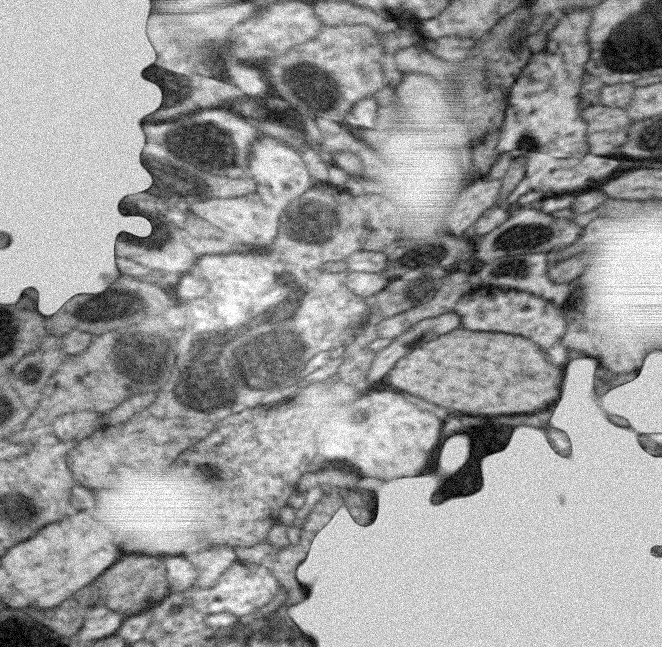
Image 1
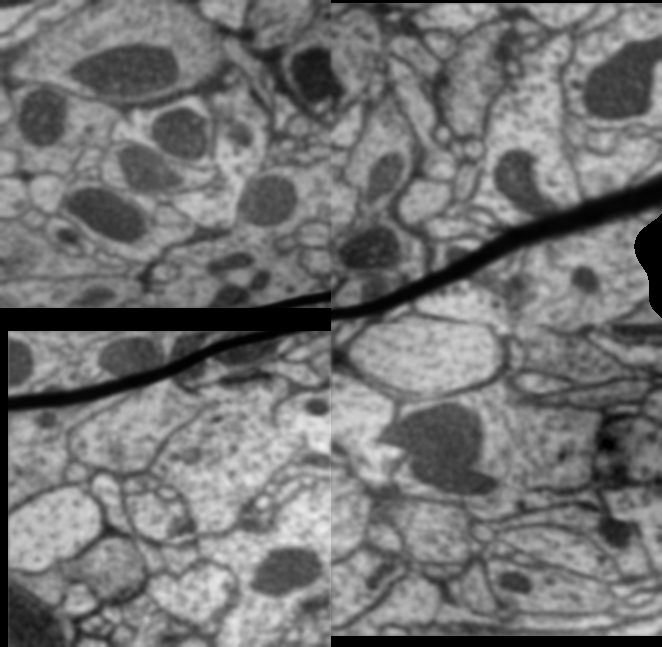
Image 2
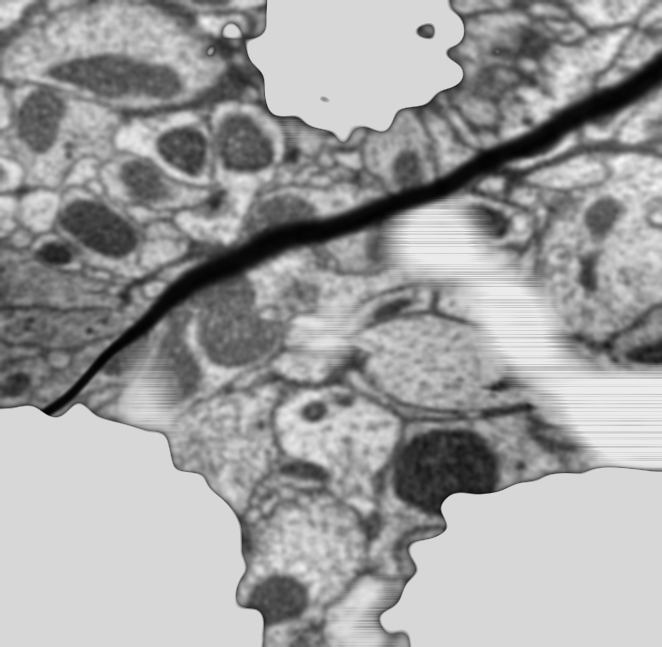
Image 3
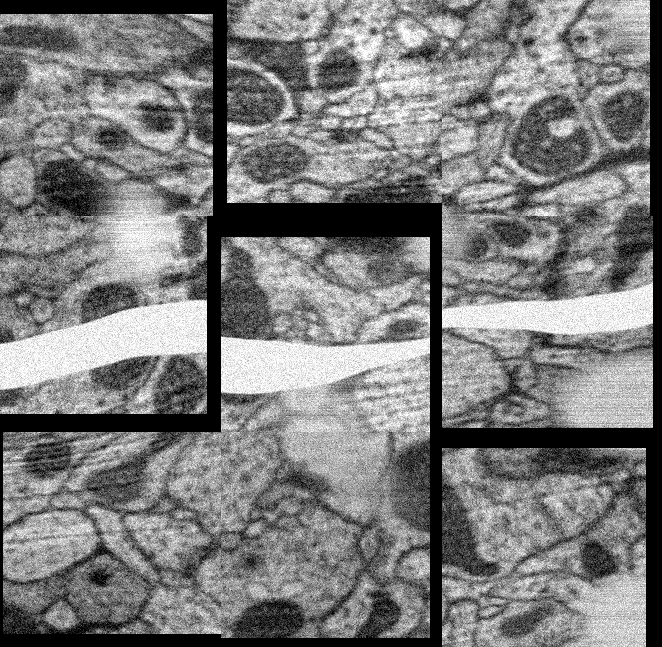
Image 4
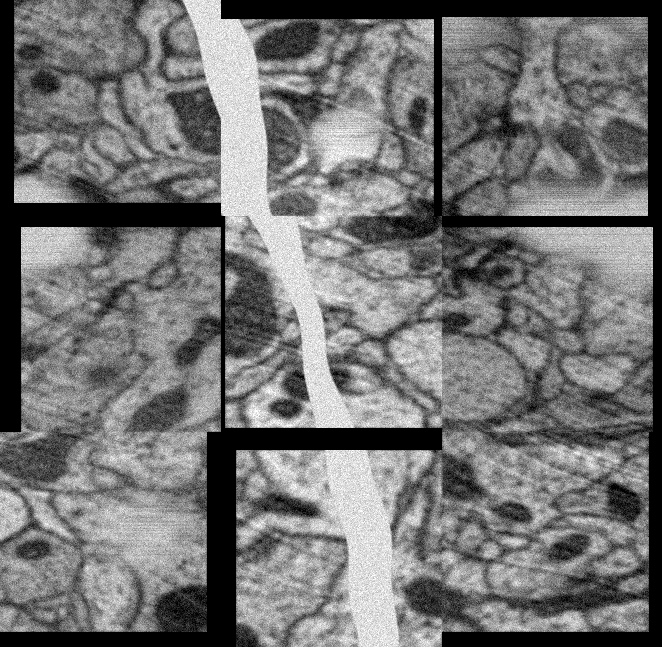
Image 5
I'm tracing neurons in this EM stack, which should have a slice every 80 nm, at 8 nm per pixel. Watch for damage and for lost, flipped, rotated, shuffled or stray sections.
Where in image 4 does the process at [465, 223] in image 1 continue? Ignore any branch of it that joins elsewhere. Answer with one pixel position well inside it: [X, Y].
[442, 180]

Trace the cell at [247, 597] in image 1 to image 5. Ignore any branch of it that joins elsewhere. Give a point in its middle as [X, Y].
[108, 584]

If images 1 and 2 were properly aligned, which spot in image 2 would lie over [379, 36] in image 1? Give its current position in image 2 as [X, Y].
[374, 26]

